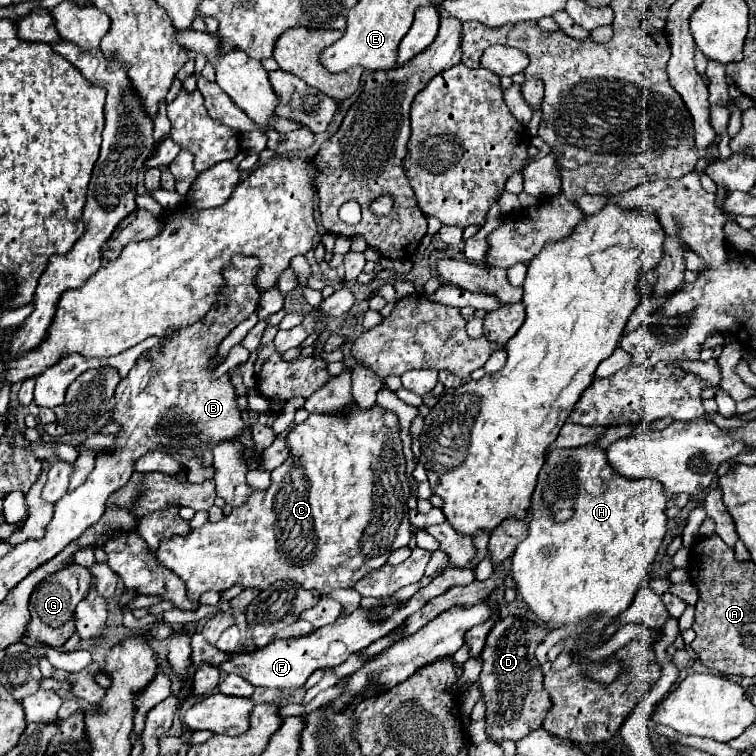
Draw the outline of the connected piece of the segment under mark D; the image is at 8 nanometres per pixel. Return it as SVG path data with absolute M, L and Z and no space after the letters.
M506 616L500 618L488 638L486 646L480 654L482 658L482 674L480 674L480 688L482 696L486 698L486 734L488 740L498 742L504 738L520 740L528 736L532 730L538 730L552 708L550 694L542 684L542 668L534 656L538 644L550 630L538 626L526 618Z

